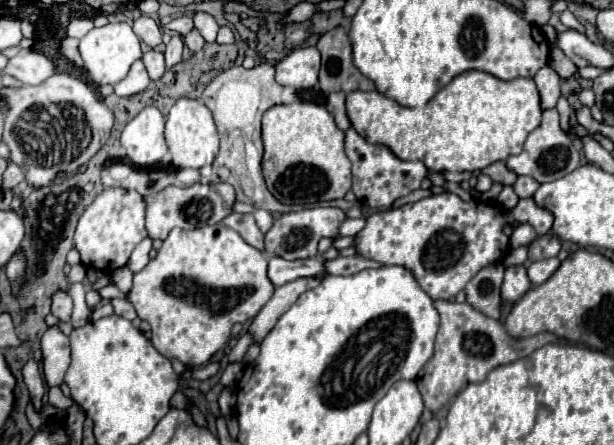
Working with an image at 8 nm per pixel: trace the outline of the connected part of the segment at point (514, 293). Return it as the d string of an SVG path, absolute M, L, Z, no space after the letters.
M510 266L506 268L504 282L502 282L502 300L516 302L530 290L530 280L524 266Z

